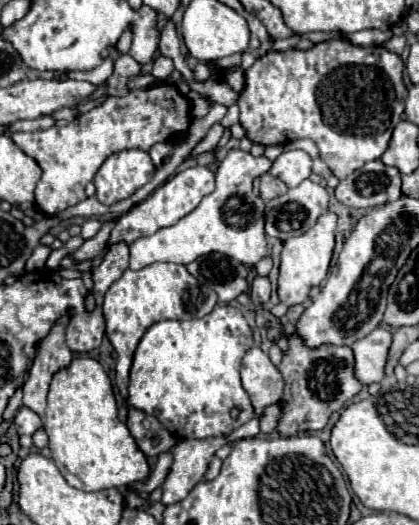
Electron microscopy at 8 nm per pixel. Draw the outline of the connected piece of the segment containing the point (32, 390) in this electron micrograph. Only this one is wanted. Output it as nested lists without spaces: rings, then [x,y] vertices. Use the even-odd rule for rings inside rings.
[[[68,310],[62,318],[56,320],[56,324],[50,328],[48,336],[40,342],[38,346],[38,354],[34,358],[34,364],[30,368],[30,374],[28,374],[28,380],[24,382],[24,406],[38,412],[40,416],[44,416],[44,408],[46,408],[46,392],[48,392],[48,386],[50,386],[50,380],[52,376],[60,370],[60,368],[66,368],[70,362],[72,362],[72,352],[70,348],[66,346],[66,324],[72,316],[72,310]]]

